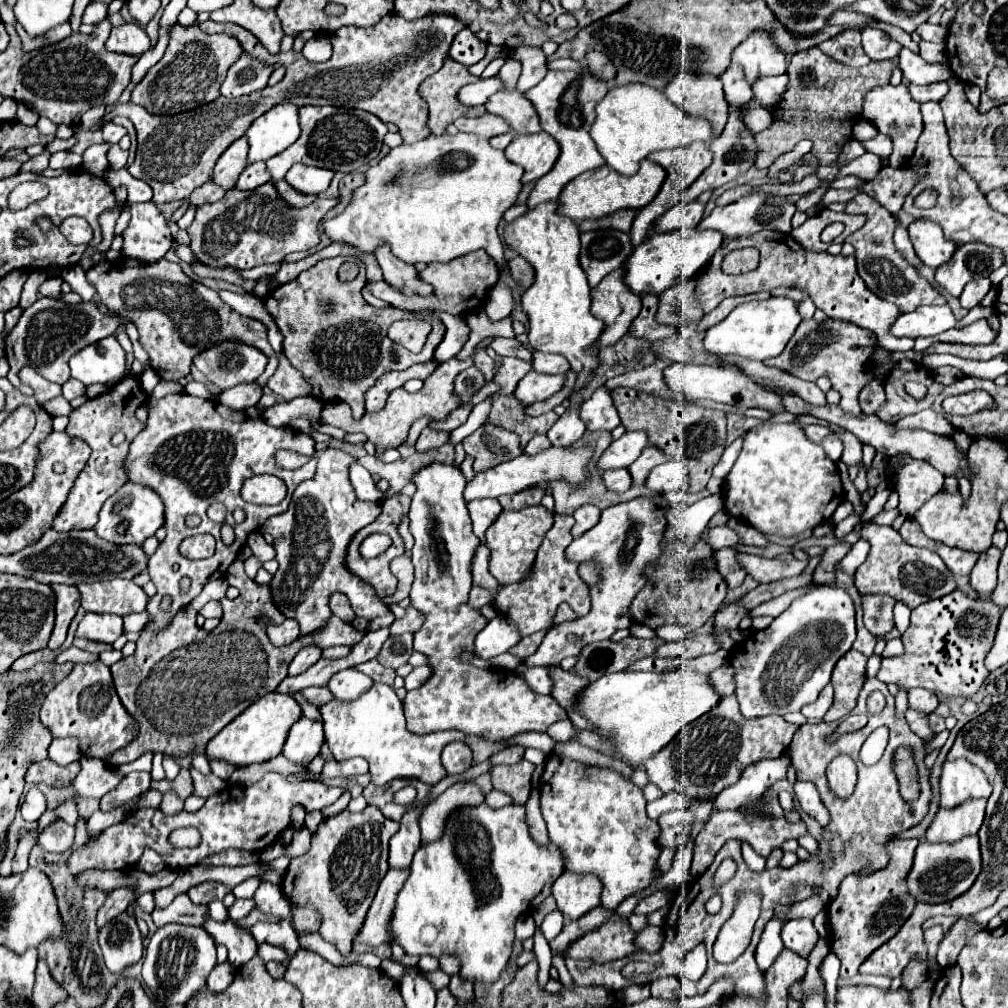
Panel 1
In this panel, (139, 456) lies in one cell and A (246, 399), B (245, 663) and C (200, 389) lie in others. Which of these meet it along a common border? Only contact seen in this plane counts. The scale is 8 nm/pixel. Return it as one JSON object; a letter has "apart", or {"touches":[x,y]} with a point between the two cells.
{"A":{"touches":[228,406]},"B":{"touches":[159,631]},"C":{"touches":[198,396]}}

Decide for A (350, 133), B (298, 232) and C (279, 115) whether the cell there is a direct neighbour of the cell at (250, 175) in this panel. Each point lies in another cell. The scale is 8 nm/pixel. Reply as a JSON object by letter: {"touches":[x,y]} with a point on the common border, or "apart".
{"A":{"touches":[267,171]},"B":{"touches":[253,189]},"C":{"touches":[257,161]}}

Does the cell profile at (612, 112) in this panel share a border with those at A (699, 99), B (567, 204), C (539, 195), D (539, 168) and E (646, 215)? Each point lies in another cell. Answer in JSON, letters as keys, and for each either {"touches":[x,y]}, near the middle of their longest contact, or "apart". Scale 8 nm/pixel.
{"A":{"touches":[687,113]},"B":{"touches":[627,175]},"C":{"touches":[591,125]},"D":"apart","E":{"touches":[689,144]}}

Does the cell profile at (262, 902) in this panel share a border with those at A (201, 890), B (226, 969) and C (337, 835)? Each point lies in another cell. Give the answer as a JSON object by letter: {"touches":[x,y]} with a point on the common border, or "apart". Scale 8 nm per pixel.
{"A":"apart","B":"apart","C":{"touches":[285,895]}}

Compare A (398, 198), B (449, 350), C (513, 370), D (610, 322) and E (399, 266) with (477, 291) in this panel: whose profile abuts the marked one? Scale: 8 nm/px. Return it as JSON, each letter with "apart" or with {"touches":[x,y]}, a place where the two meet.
{"A":{"touches":[467,254]},"B":{"touches":[435,309]},"C":"apart","D":"apart","E":{"touches":[415,295]}}

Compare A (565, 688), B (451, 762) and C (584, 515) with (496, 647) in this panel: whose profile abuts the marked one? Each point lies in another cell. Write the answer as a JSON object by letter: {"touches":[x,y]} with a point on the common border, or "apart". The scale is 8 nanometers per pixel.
{"A":"apart","B":"apart","C":"apart"}

